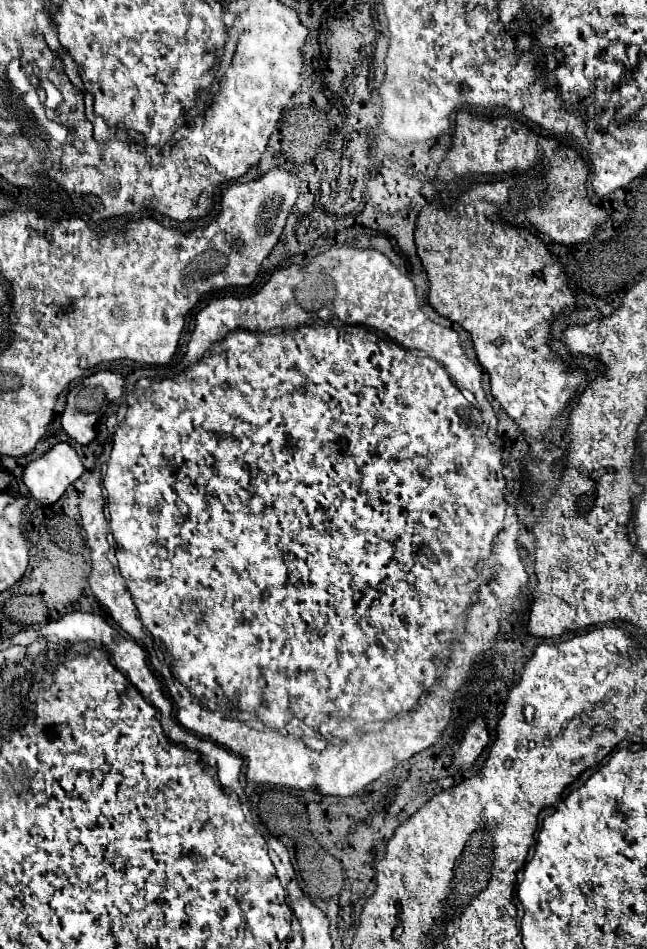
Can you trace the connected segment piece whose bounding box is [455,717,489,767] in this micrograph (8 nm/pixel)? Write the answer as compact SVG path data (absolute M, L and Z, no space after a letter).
M475 719L463 737L463 743L459 747L459 751L455 753L455 765L459 767L469 767L471 763L475 763L475 759L481 755L481 751L487 747L489 743L489 733L487 733L487 725L485 719Z

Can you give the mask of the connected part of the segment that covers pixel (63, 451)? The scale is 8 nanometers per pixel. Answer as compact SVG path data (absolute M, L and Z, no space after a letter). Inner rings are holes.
M57 443L43 457L27 465L23 481L39 505L51 505L83 471L85 467L75 449L69 443Z

